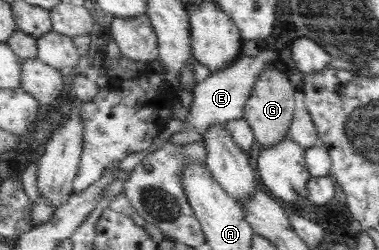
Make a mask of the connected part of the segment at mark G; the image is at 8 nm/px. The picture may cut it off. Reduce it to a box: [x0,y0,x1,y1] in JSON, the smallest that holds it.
[244,63,296,148]

